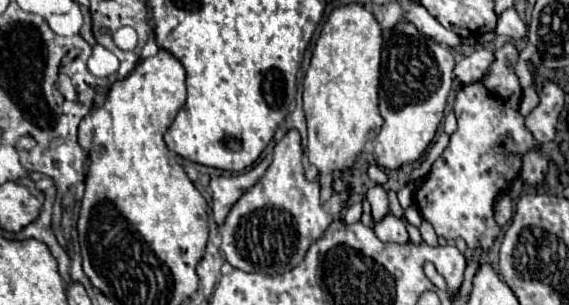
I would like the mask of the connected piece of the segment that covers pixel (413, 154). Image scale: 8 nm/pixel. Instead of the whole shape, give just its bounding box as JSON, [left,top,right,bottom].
[374,20,454,170]

